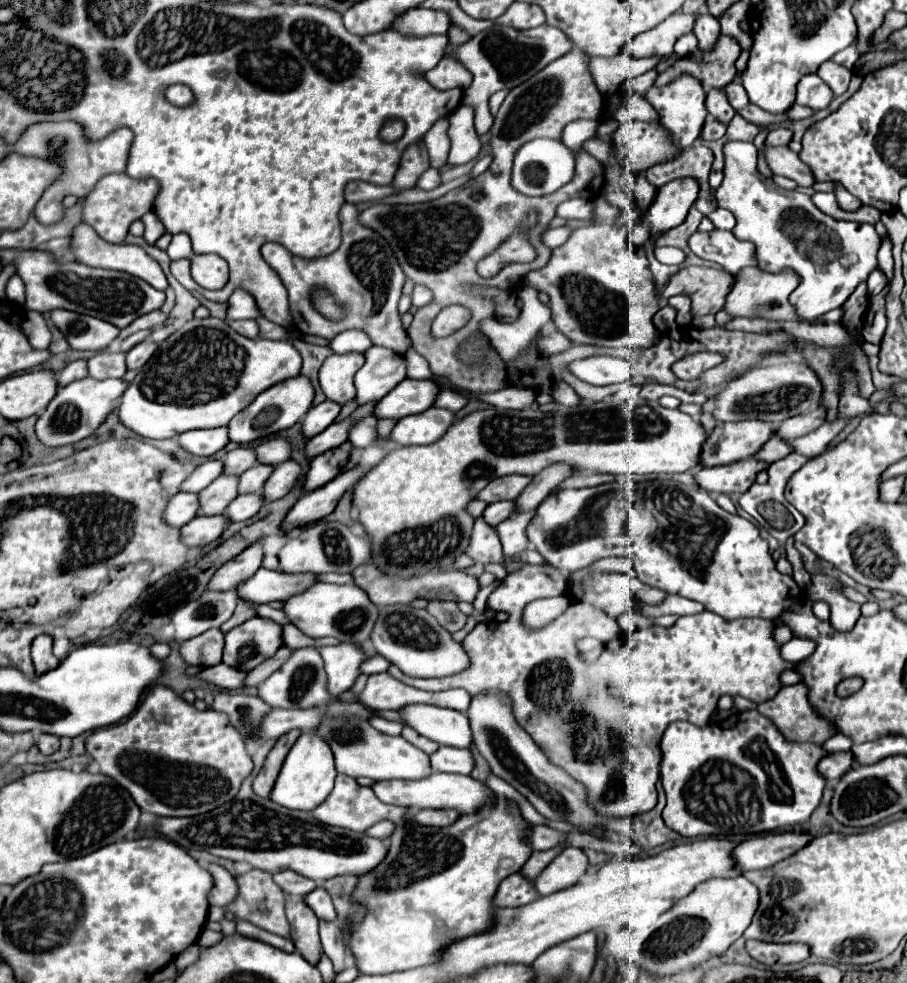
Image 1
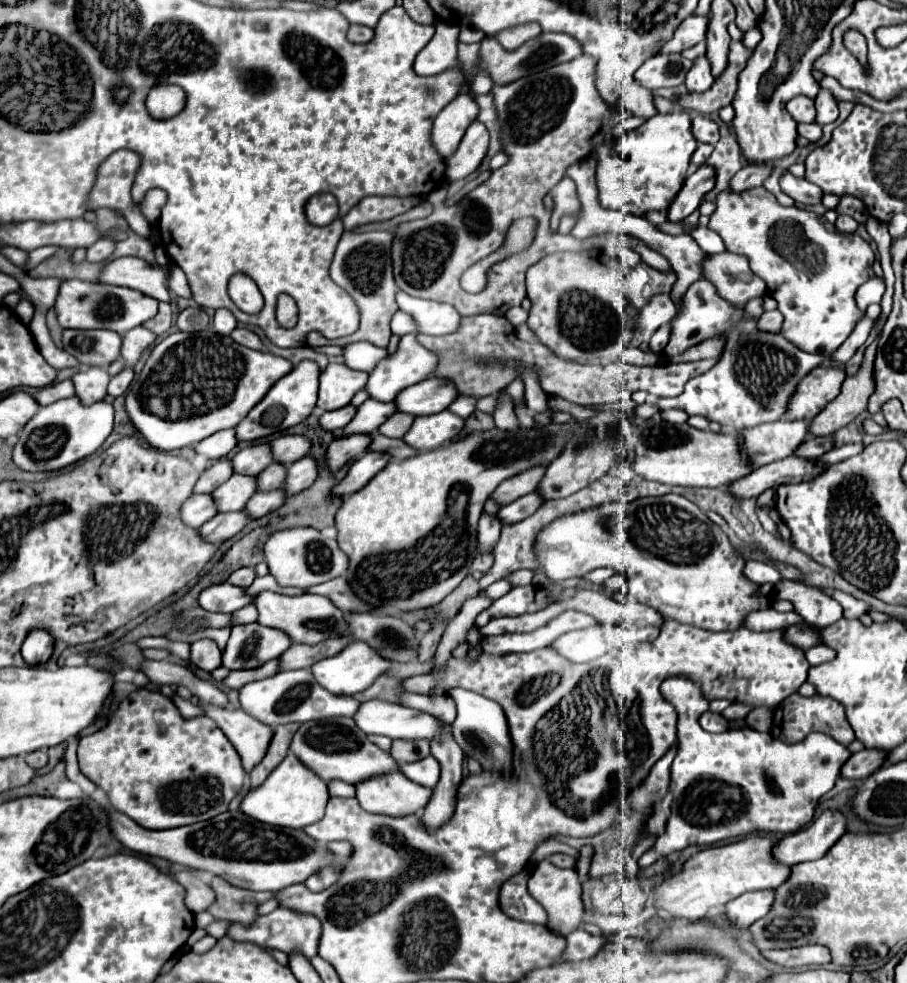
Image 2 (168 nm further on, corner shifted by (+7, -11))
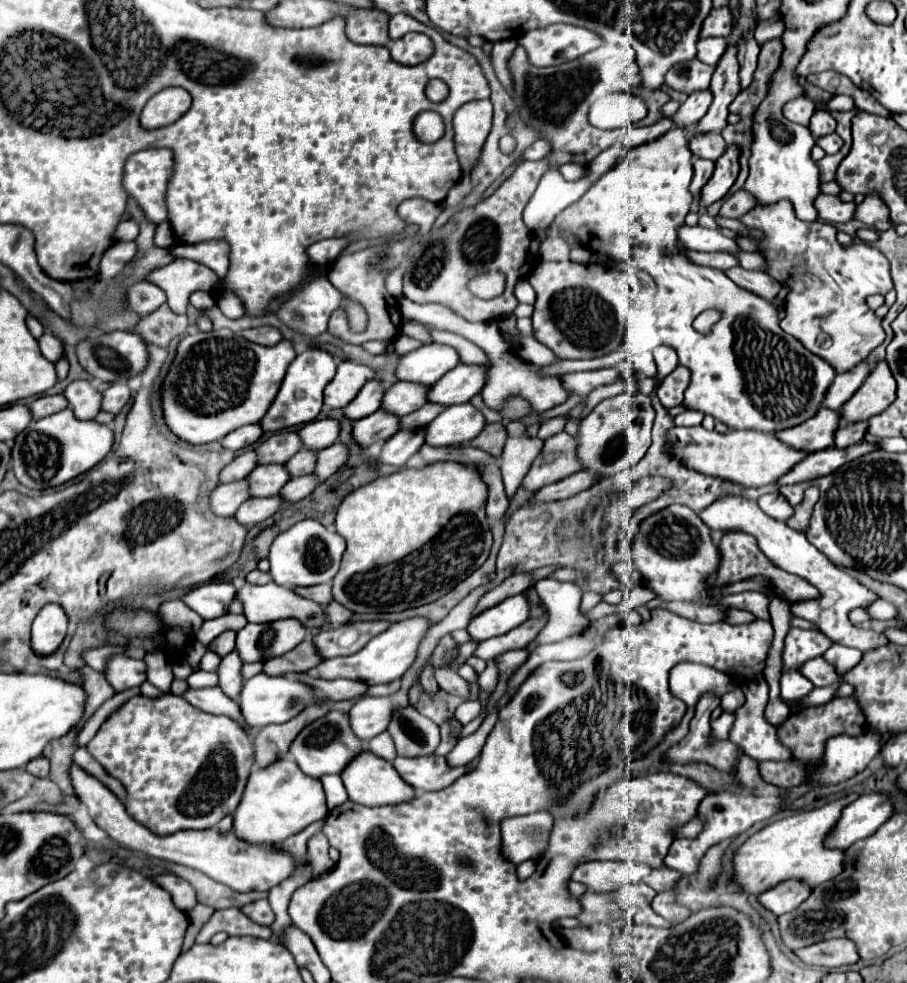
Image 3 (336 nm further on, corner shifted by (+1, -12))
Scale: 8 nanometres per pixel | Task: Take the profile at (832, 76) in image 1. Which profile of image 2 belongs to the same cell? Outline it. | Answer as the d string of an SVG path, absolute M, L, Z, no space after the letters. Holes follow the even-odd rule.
M820 89L820 95L816 95L816 123L818 125L832 123L838 117L838 101L830 93L832 91Z

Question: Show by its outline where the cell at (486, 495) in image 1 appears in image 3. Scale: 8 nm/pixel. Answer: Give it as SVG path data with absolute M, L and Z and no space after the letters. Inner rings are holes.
M560 432L544 442L540 456L532 464L530 472L524 476L522 486L530 492L536 492L542 486L558 482L578 470L582 470L582 462L578 460L576 438Z

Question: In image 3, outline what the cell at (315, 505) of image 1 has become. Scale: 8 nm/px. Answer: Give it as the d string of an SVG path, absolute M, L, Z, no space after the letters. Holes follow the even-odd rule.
M422 428L422 432L402 432L402 430L398 430L384 444L378 462L402 468L406 464L406 460L420 450L422 444L424 444L424 428Z

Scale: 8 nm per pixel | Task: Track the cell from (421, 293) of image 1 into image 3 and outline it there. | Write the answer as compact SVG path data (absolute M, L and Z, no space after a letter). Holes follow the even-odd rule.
M404 296L400 298L400 310L402 310L402 314L406 318L412 318L412 320L418 320L418 322L424 322L424 324L432 324L438 330L456 332L456 334L464 336L466 340L474 342L478 348L482 348L486 352L486 356L492 362L492 366L490 366L490 372L488 372L490 374L488 376L488 384L482 390L482 402L490 410L500 412L506 406L508 398L512 398L512 396L520 396L524 400L528 400L530 406L532 406L532 410L536 414L546 412L546 410L550 410L550 408L566 402L568 392L564 390L560 378L558 376L542 376L534 364L524 362L512 350L512 346L502 338L502 332L500 332L496 320L492 320L492 322L468 322L468 320L460 318L458 314L454 314L446 306L440 306L440 304L416 304L416 302L412 302L412 300L404 298Z

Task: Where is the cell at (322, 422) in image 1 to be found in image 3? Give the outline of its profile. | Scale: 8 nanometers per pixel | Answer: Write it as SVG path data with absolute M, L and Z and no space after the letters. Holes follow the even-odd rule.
M378 378L366 382L364 388L358 392L358 396L344 408L346 418L360 420L362 416L370 416L372 412L376 412L382 404L384 392L386 392L386 386Z

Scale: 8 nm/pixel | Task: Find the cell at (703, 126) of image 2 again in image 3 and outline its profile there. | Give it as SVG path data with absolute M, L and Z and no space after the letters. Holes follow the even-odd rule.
M720 132L696 134L690 138L690 152L696 158L706 158L706 160L716 162L724 150L726 150L726 142L724 142Z

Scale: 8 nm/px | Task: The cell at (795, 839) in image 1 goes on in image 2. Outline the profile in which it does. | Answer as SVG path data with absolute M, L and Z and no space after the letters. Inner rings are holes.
M824 811L806 829L780 837L770 855L776 863L784 863L788 867L820 859L844 835L844 825L846 819L840 813Z

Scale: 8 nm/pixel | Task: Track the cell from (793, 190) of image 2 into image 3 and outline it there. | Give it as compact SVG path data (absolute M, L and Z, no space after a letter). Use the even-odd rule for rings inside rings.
M820 194L814 204L816 210L820 212L820 220L826 220L830 224L844 224L854 220L854 210L856 210L854 202L842 202L836 196Z

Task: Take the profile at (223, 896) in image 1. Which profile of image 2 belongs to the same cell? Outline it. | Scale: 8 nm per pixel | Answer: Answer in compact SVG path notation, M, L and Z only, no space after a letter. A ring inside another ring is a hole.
M180 871L174 877L186 887L186 907L192 913L206 911L212 905L212 899L214 899L212 887L208 887L208 883L204 883L202 879L194 877L192 871Z

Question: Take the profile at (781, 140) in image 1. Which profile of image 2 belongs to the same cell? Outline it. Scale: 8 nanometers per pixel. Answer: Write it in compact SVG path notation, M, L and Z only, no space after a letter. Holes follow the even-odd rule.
M760 163L756 165L744 165L734 179L730 181L730 187L734 191L744 191L744 189L752 189L764 183L764 179L772 173L772 167L760 167Z

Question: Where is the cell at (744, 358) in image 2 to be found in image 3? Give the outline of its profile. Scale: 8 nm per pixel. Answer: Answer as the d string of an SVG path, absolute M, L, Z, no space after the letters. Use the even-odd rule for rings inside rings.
M672 128L658 140L630 150L624 160L610 168L604 176L600 176L578 202L562 210L554 218L552 228L538 232L538 236L550 238L570 234L578 240L580 248L628 262L634 268L650 274L658 288L660 318L656 322L656 328L660 340L662 344L672 346L680 358L680 364L690 370L690 384L684 392L684 404L688 408L710 414L734 430L750 428L762 432L778 432L798 426L818 412L826 390L834 382L834 374L818 374L814 362L806 362L806 348L778 326L778 308L774 304L738 288L722 270L694 264L684 254L686 248L678 240L678 228L684 224L694 200L690 194L692 154L688 150L686 136L688 132L684 128ZM708 308L722 310L722 318L712 328L712 332L704 336L690 330L694 316Z

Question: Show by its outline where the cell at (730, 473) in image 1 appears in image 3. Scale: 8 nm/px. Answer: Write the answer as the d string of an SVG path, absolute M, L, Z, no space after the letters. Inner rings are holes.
M860 442L854 444L850 448L824 448L818 452L808 454L800 464L796 464L788 474L784 474L778 484L796 484L796 482L804 482L804 480L814 480L820 476L826 476L834 470L838 470L842 464L852 462L868 452L878 450L878 444L874 442Z

